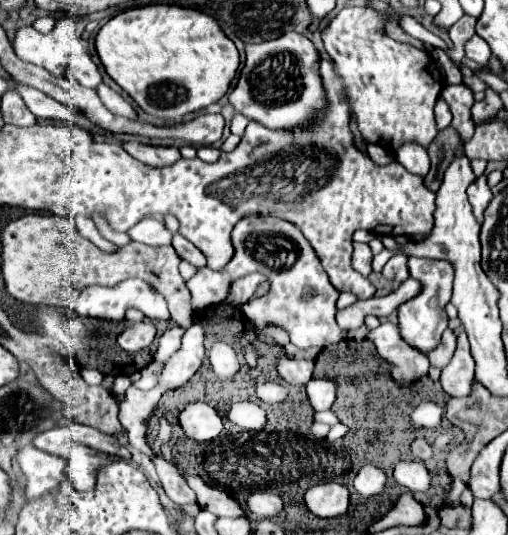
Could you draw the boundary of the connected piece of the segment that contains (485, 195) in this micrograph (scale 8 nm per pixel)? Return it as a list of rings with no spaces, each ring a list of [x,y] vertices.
[[[478,177],[470,187],[468,187],[468,201],[472,205],[472,211],[474,211],[474,217],[478,221],[478,225],[482,225],[484,221],[484,211],[486,207],[490,205],[492,201],[492,191],[488,189],[486,185],[486,177]]]

